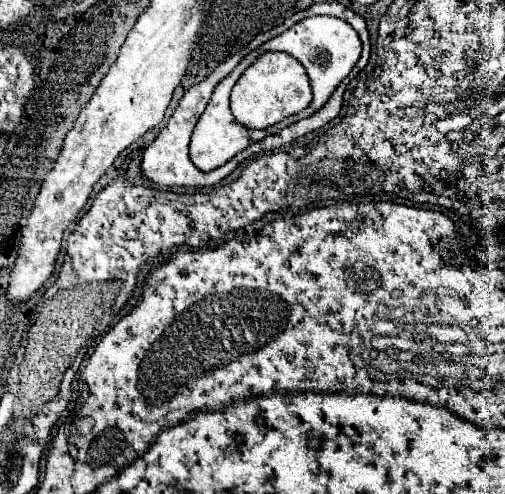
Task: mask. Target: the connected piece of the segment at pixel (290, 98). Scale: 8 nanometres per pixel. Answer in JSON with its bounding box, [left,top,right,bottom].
[230,51,312,129]

